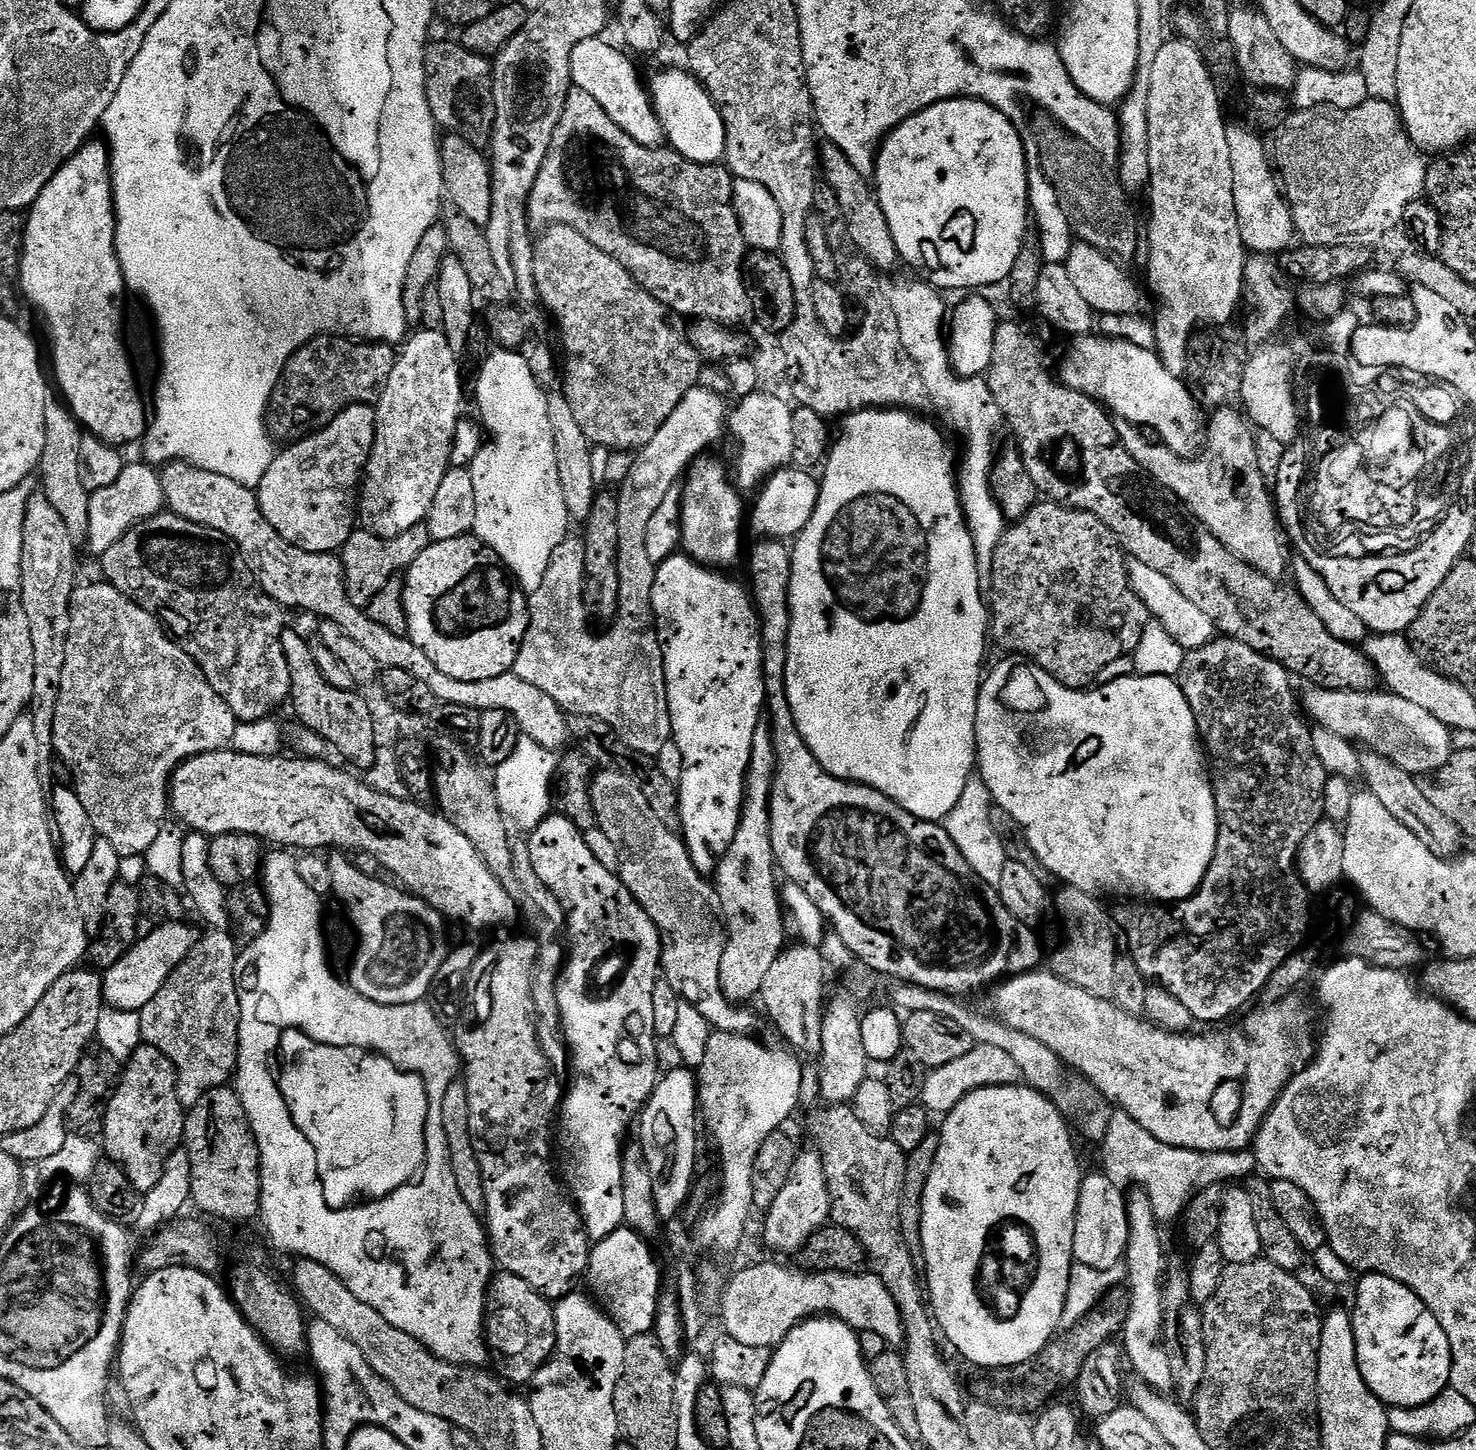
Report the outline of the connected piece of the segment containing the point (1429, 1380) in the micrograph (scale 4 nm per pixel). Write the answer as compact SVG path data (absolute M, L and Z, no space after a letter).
M1389 1280L1383 1283L1383 1294L1387 1299L1400 1297L1402 1301L1408 1302L1404 1305L1392 1324L1393 1330L1381 1328L1376 1332L1376 1347L1378 1352L1373 1357L1375 1381L1380 1392L1395 1400L1395 1407L1400 1410L1417 1408L1420 1404L1428 1404L1434 1398L1441 1395L1451 1387L1452 1372L1456 1362L1454 1344L1445 1324L1436 1316L1435 1312L1422 1302L1414 1301L1416 1296L1413 1290L1396 1282Z

